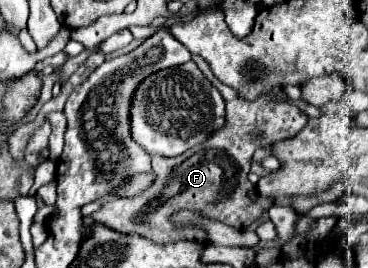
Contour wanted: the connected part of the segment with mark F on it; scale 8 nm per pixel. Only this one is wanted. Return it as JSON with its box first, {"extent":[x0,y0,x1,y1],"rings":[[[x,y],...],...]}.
{"extent":[94,55,308,245],"rings":[[[192,55],[192,59],[200,67],[200,71],[208,77],[208,81],[212,81],[212,85],[222,93],[226,103],[226,127],[214,133],[206,143],[196,145],[178,157],[166,159],[154,155],[152,169],[156,173],[156,179],[148,189],[144,189],[144,193],[132,199],[106,201],[104,209],[94,213],[94,219],[98,223],[104,223],[108,229],[114,229],[118,233],[136,233],[158,245],[182,239],[206,245],[208,237],[204,229],[176,227],[170,221],[172,213],[190,209],[208,219],[222,221],[234,229],[246,229],[252,221],[256,221],[264,213],[264,203],[270,203],[270,199],[260,197],[254,185],[248,181],[253,155],[256,150],[270,145],[272,141],[294,137],[306,125],[308,117],[298,107],[274,101],[270,97],[258,97],[254,101],[246,101],[244,97],[238,95],[238,91],[222,85],[202,57]]]}

